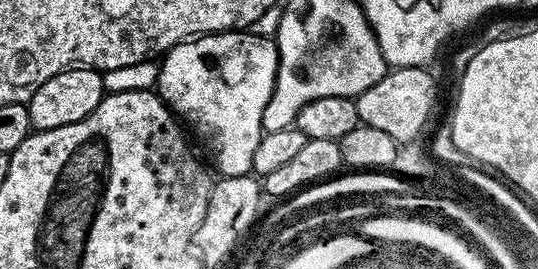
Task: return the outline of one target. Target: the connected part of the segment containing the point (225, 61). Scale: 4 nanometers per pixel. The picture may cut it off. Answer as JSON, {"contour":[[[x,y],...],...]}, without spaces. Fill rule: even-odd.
{"contour":[[[230,31],[228,33],[207,33],[188,41],[180,41],[160,58],[157,70],[156,92],[162,101],[190,130],[201,136],[201,141],[210,149],[208,160],[220,176],[247,176],[253,173],[255,147],[263,132],[263,107],[273,94],[277,82],[277,43],[272,36],[252,31]]]}

